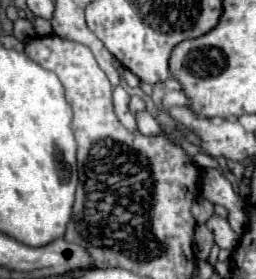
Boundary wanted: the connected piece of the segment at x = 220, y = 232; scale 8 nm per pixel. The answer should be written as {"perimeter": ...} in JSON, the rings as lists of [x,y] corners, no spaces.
{"perimeter":[[[212,216],[212,218],[206,222],[206,226],[212,230],[214,242],[216,242],[220,248],[224,248],[224,250],[234,250],[234,248],[236,248],[240,236],[230,228],[230,224],[228,224],[224,218]]]}

